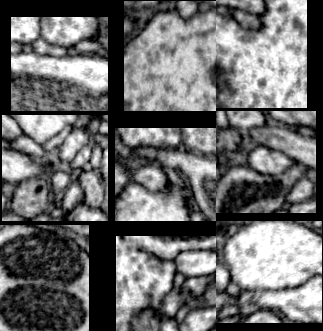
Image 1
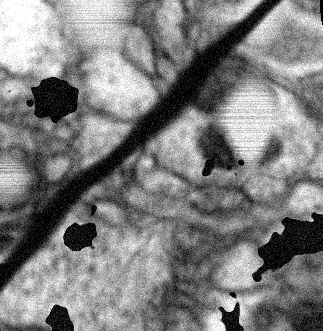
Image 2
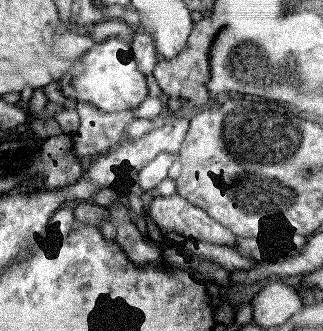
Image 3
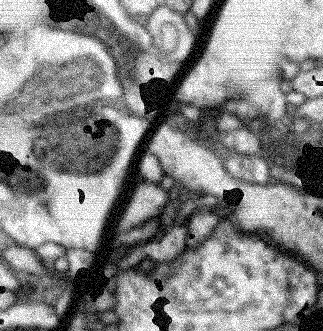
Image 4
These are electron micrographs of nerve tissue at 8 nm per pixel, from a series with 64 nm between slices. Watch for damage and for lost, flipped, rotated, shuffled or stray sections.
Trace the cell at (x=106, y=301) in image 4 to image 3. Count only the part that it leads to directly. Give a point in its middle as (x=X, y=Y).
(x=223, y=313)

